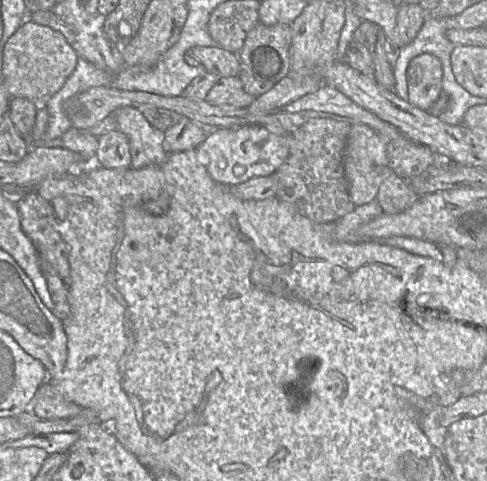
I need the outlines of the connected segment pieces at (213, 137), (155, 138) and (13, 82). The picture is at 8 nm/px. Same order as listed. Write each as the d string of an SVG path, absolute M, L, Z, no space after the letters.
M259 125L213 128L197 148L197 159L215 182L235 186L251 178L274 174L288 156L289 136L273 134Z
M123 107L114 112L117 130L129 140L131 167L163 165L169 155L165 148L165 133L153 127L136 107Z
M26 19L5 46L2 81L10 97L43 104L63 88L78 59L78 54L60 32Z

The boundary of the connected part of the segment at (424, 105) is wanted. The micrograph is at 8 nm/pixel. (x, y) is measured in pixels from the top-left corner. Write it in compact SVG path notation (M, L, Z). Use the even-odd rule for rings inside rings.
M429 53L414 57L407 69L408 101L420 110L429 108L442 92L442 65Z

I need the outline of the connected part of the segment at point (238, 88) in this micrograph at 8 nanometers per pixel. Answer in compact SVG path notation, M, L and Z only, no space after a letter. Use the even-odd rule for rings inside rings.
M235 76L219 78L206 95L205 100L214 106L248 108L254 99L253 96L244 91L239 76Z

